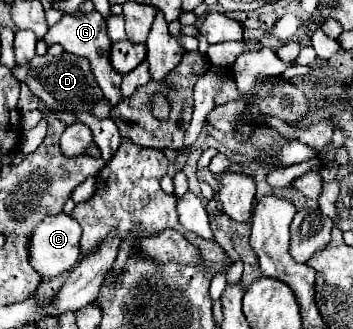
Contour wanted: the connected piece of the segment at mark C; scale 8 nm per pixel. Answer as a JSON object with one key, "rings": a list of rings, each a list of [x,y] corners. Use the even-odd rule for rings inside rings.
{"rings":[[[54,214],[32,232],[30,264],[42,276],[58,276],[80,258],[82,228],[70,214]]]}

